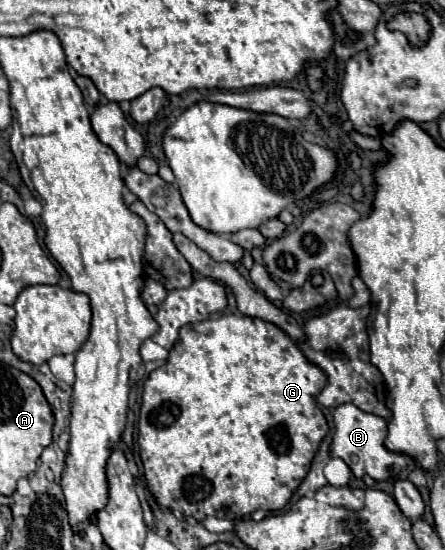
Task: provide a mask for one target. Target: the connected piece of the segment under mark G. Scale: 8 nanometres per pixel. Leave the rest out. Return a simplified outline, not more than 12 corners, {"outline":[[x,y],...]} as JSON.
{"outline":[[273,323],[185,325],[143,385],[157,503],[283,509],[327,375]]}

